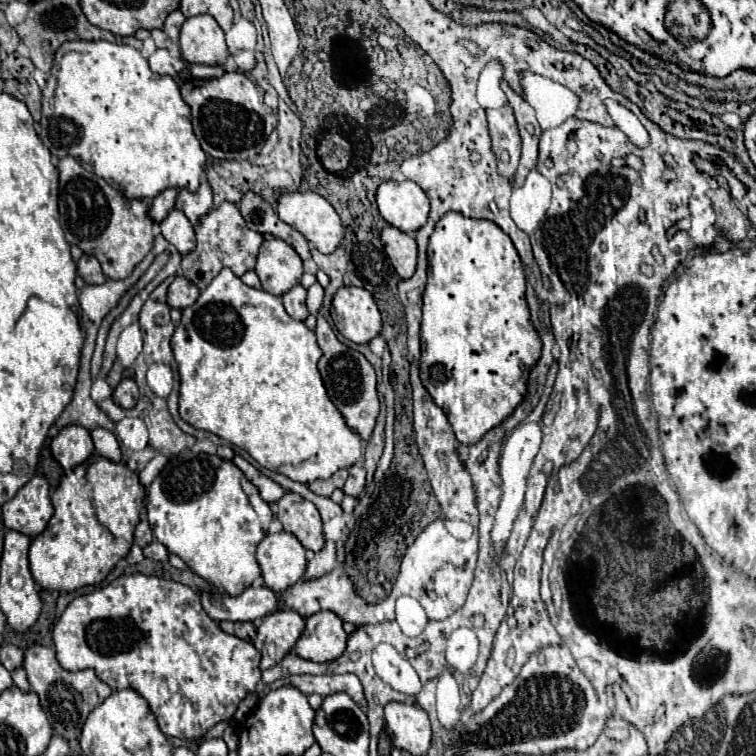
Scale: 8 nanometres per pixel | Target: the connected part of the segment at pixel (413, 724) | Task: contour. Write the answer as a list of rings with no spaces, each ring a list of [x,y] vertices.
[[[390,702],[386,706],[386,730],[394,736],[396,748],[408,750],[410,754],[426,754],[430,748],[432,728],[428,714],[410,702]]]

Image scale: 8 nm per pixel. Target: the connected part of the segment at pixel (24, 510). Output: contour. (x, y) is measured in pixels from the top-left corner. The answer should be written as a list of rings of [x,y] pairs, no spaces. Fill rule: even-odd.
[[[34,476],[26,482],[18,494],[2,506],[2,518],[6,528],[22,532],[36,538],[44,532],[48,520],[52,518],[54,506],[50,502],[48,480],[44,476]]]

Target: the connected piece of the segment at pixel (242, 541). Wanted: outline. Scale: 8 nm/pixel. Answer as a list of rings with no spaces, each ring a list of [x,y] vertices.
[[[184,450],[168,460],[164,470],[154,478],[154,482],[146,490],[148,522],[156,540],[160,540],[168,548],[168,552],[180,556],[186,566],[192,568],[200,578],[204,578],[216,588],[222,588],[230,596],[238,596],[260,576],[256,546],[266,536],[266,530],[272,522],[272,510],[268,508],[268,504],[262,502],[262,506],[266,508],[264,516],[256,510],[254,504],[250,504],[250,498],[244,492],[240,480],[242,472],[230,460],[222,460],[216,454],[210,456],[204,452],[196,454],[192,450]]]

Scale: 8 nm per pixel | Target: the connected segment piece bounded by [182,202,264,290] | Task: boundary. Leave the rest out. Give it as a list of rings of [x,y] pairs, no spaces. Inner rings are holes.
[[[224,202],[220,208],[210,210],[206,216],[200,218],[200,224],[194,228],[194,232],[196,232],[198,246],[194,252],[182,256],[182,274],[190,282],[194,282],[200,290],[204,290],[224,266],[228,266],[236,276],[242,276],[244,272],[256,266],[258,248],[264,238],[262,234],[252,232],[244,224],[244,218],[240,216],[240,210],[236,208],[236,204]]]

